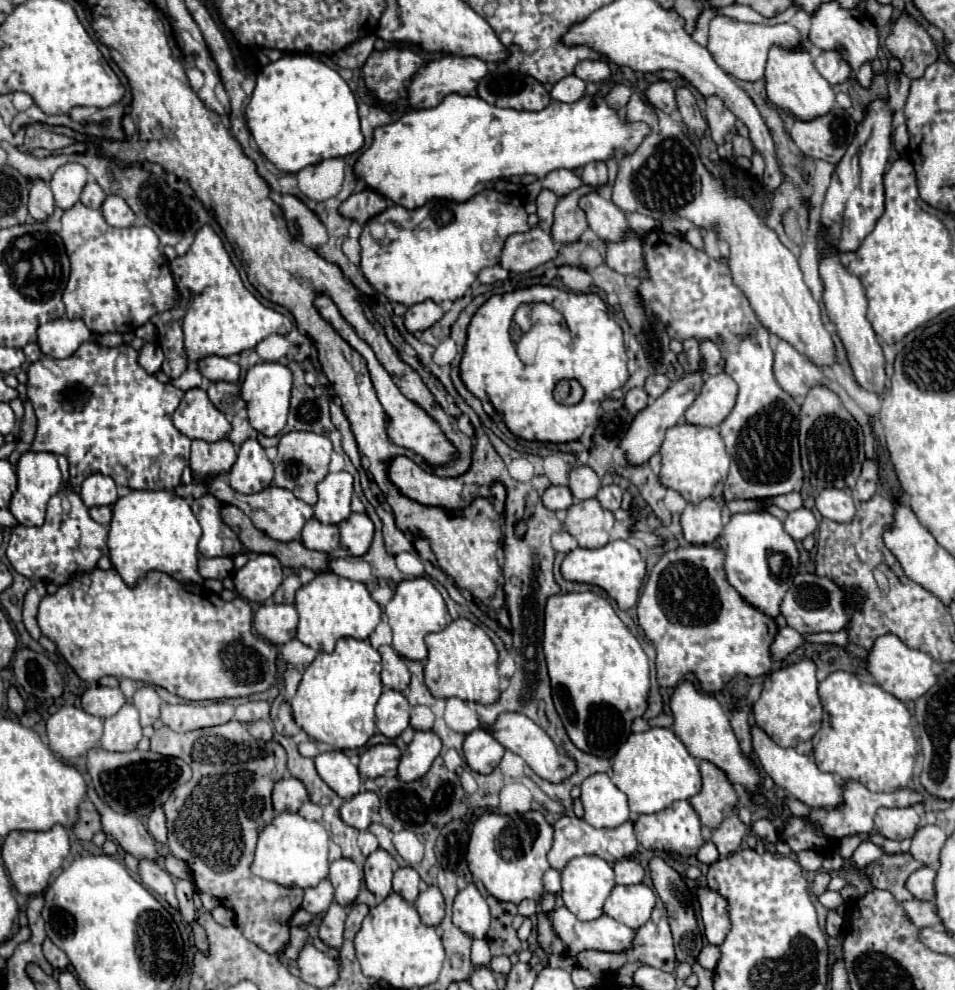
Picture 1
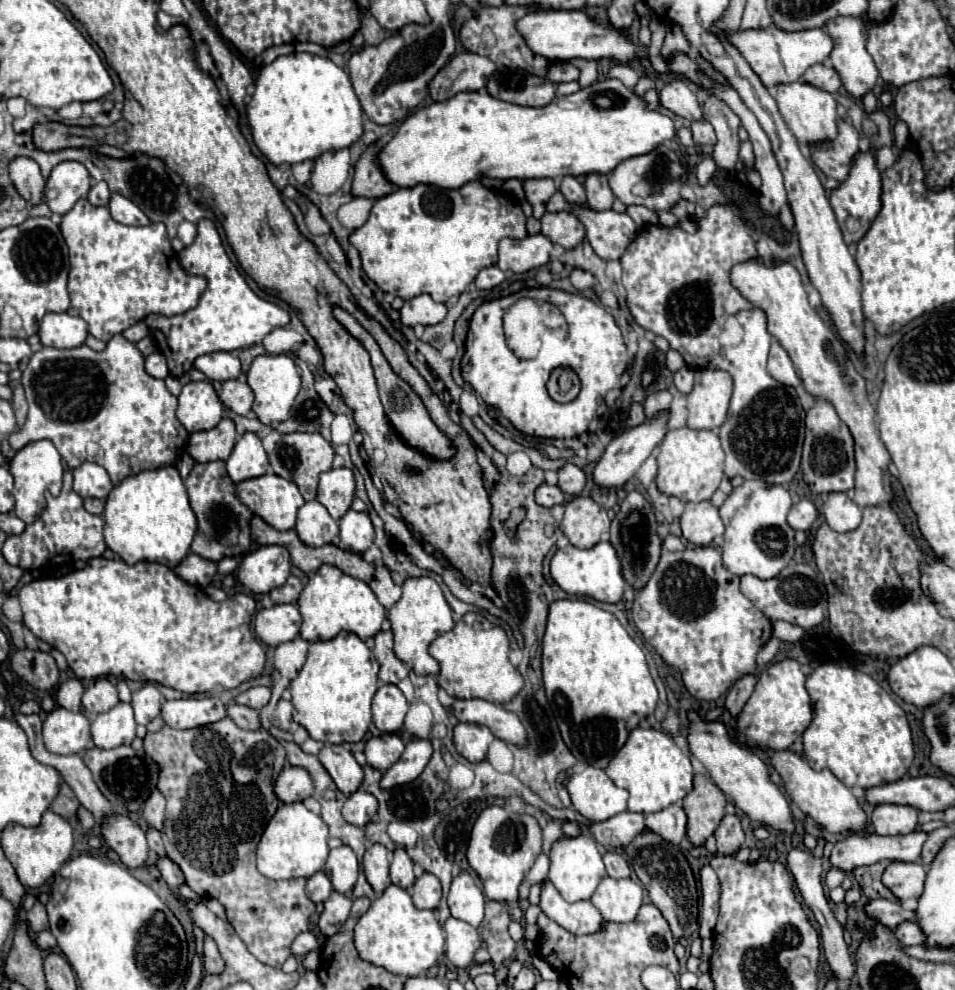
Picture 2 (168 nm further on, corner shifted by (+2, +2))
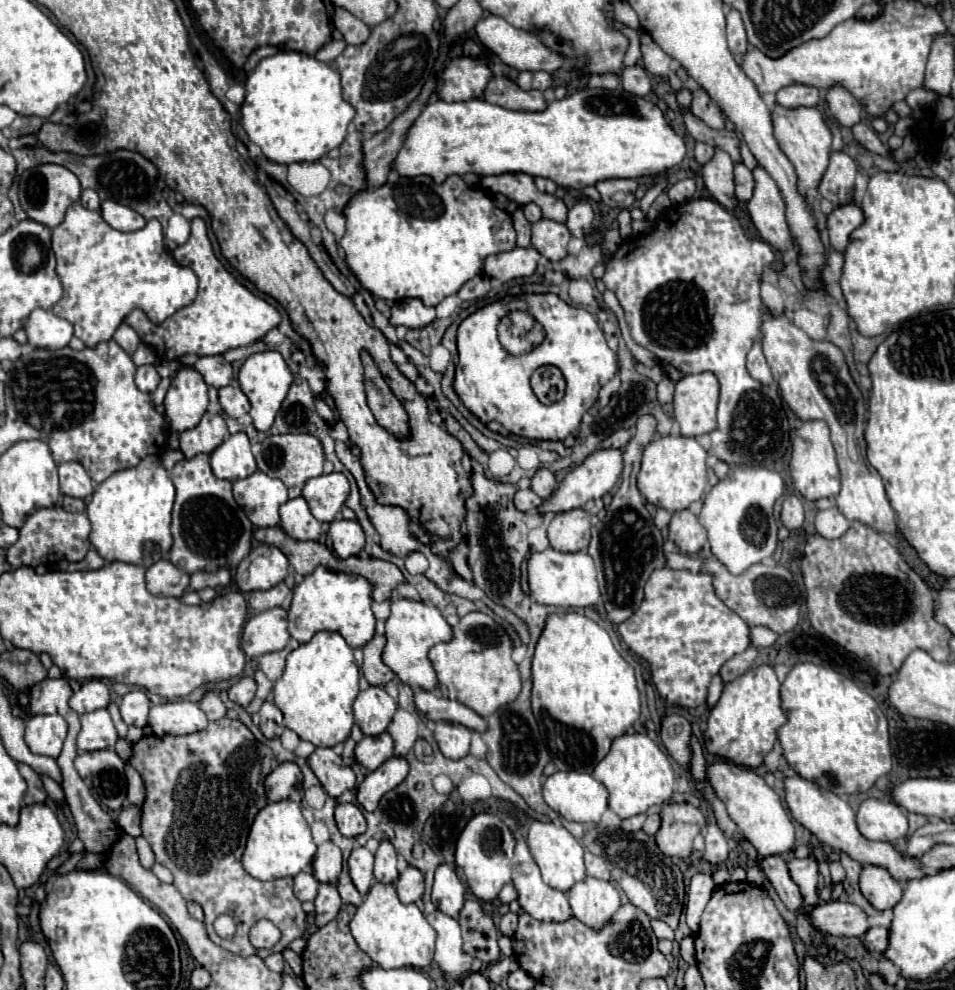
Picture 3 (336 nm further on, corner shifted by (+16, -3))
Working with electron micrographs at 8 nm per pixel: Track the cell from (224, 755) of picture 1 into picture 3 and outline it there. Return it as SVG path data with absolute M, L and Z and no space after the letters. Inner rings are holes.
M222 717L220 721L208 723L204 731L184 737L148 735L134 743L130 763L138 769L146 787L140 823L142 837L150 843L156 861L172 871L174 887L180 891L180 895L188 901L198 903L204 909L204 925L208 937L216 945L236 955L258 955L262 959L270 953L284 951L296 937L302 937L306 929L306 913L292 891L292 877L274 879L274 883L258 881L250 877L242 867L242 851L246 845L250 825L256 813L266 805L266 793L262 783L262 759L258 753L258 741L250 733L250 729L238 719ZM220 913L228 913L236 921L236 935L232 939L220 939L212 929L212 923ZM260 919L270 919L282 931L280 943L272 949L256 949L248 939L250 927Z

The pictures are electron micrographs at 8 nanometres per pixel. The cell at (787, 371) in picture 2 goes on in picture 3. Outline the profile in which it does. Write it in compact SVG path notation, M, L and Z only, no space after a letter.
M756 341L756 343L752 345L752 349L750 349L750 353L748 353L746 367L748 367L748 373L750 373L756 381L760 381L760 383L764 383L764 385L768 385L768 383L772 381L772 373L770 373L770 367L768 367L768 363L766 363L766 357L764 357L764 353L762 353L762 343L760 343L760 341Z

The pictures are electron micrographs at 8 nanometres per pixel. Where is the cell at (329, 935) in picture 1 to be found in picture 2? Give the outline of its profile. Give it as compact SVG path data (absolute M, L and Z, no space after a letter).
M332 892L330 898L324 902L324 912L320 914L320 932L330 938L334 932L338 932L338 928L346 922L348 914L352 908L352 900L346 894L340 892Z

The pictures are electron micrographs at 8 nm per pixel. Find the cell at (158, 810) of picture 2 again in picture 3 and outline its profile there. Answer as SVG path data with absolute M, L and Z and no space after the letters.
M126 763L126 777L128 777L128 801L140 807L144 801L144 783L140 773L130 763Z

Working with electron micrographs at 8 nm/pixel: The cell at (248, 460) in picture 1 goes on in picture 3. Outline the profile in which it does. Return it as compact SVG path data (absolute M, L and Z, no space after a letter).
M236 433L224 439L212 453L210 465L216 477L220 479L242 479L256 471L256 461L250 451L250 441L246 433Z

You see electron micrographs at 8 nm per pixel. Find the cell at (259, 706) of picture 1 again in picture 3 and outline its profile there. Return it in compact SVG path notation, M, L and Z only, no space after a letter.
M242 677L236 685L232 685L228 689L228 695L230 695L230 699L234 703L246 707L254 699L254 695L256 695L256 681L252 677Z

